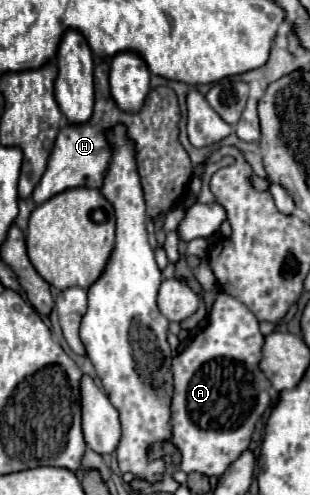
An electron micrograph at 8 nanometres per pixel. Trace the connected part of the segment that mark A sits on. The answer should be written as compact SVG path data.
M219 292L211 314L209 326L201 330L195 340L173 358L173 378L175 378L175 396L173 396L173 444L181 452L181 470L183 472L201 472L205 476L221 476L227 466L237 460L237 456L249 448L255 422L261 418L265 408L271 404L271 382L265 378L259 362L263 358L263 334L259 332L259 322L253 312L241 304L237 298Z

